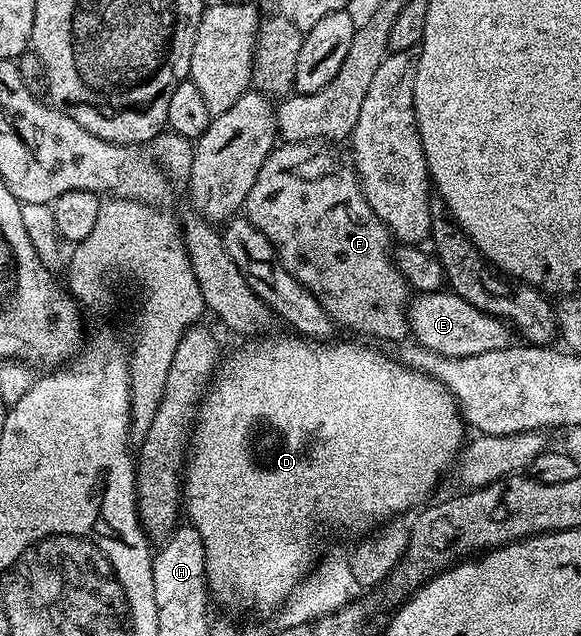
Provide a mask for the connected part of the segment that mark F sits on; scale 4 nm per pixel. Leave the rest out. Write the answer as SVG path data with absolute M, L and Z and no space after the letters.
M330 141L283 142L281 145L275 146L264 161L264 165L260 165L260 173L256 173L256 182L252 185L252 190L249 191L246 198L245 218L249 219L252 225L256 225L256 229L260 229L260 233L264 233L264 237L268 237L268 241L276 249L278 260L284 265L284 269L288 269L288 273L292 273L292 277L296 277L296 281L300 281L314 294L316 301L320 301L322 308L330 314L330 318L334 320L339 328L347 327L348 330L355 331L358 334L355 336L365 337L370 341L378 341L374 339L402 338L402 340L405 340L410 329L408 300L411 298L412 288L406 283L406 279L400 273L400 269L396 269L392 254L390 231L380 221L380 217L376 217L376 213L372 213L372 205L368 205L368 201L364 197L358 174L355 173L351 160L349 158L341 159L338 156L337 149L334 147L337 146Z

